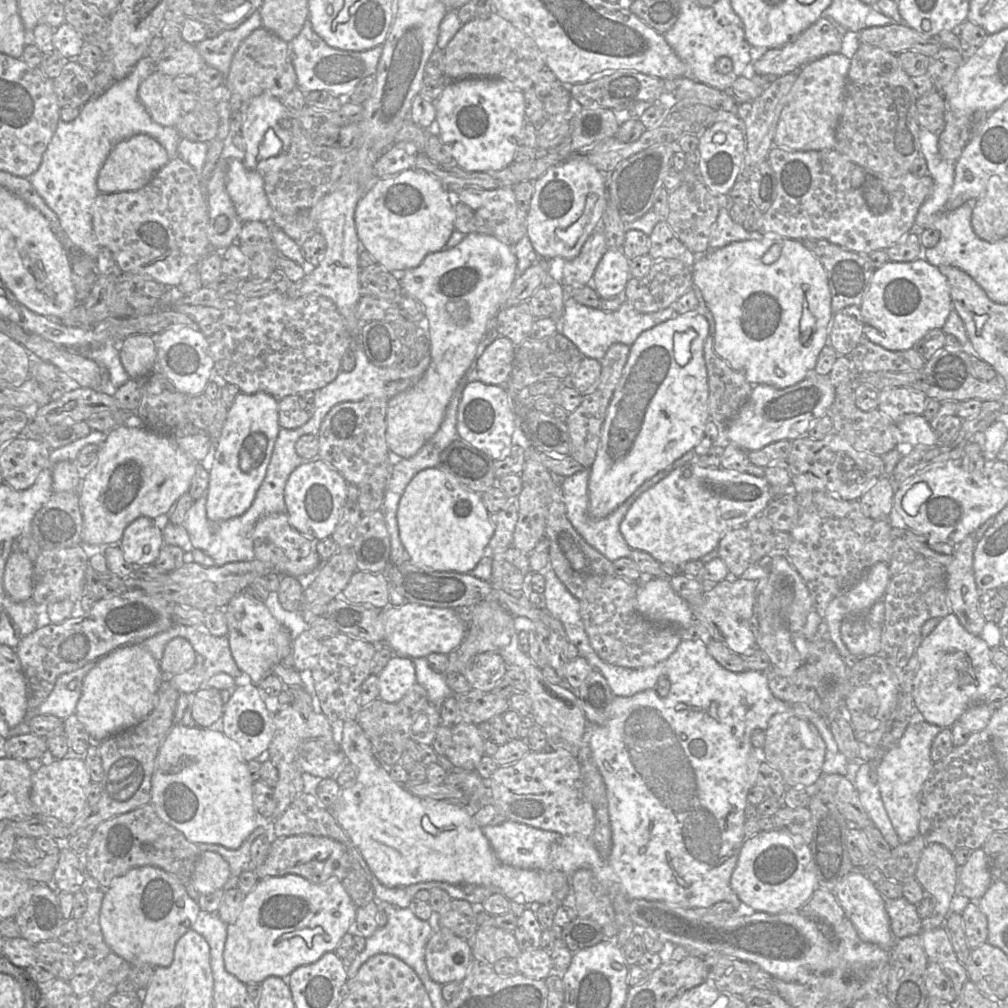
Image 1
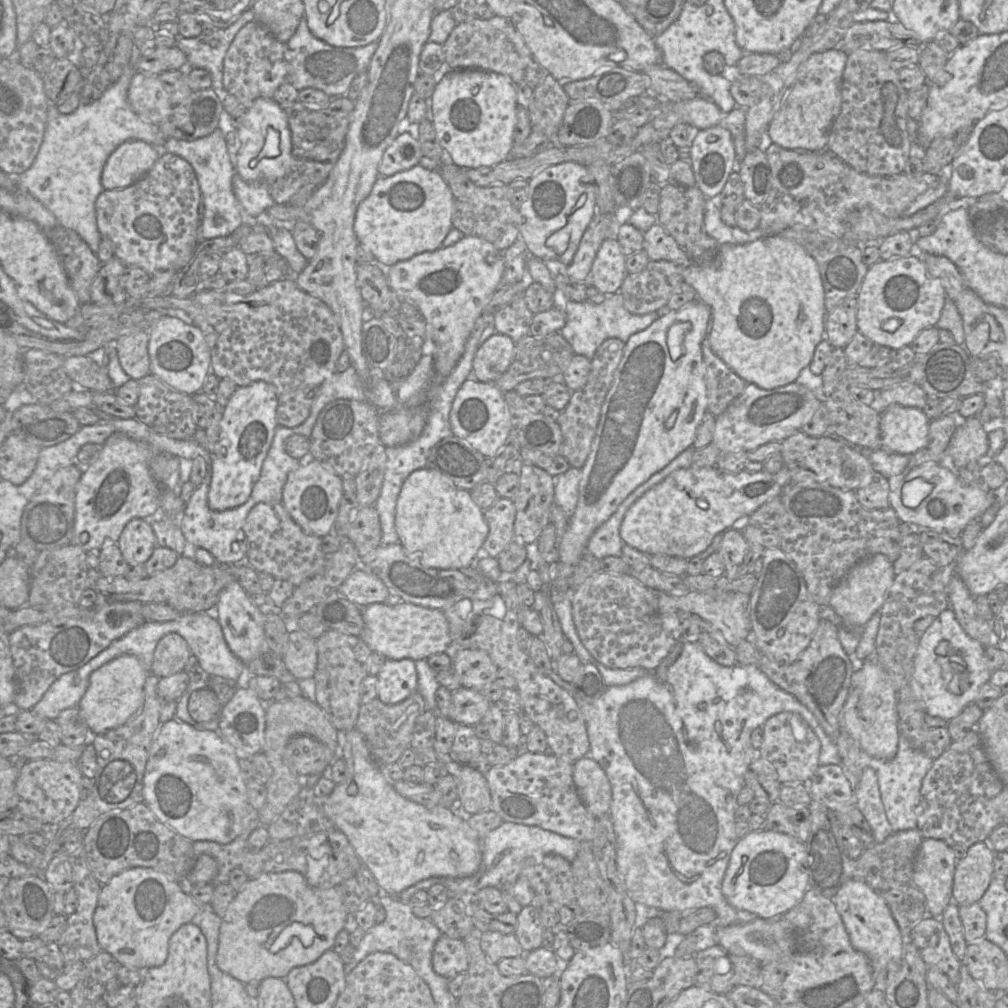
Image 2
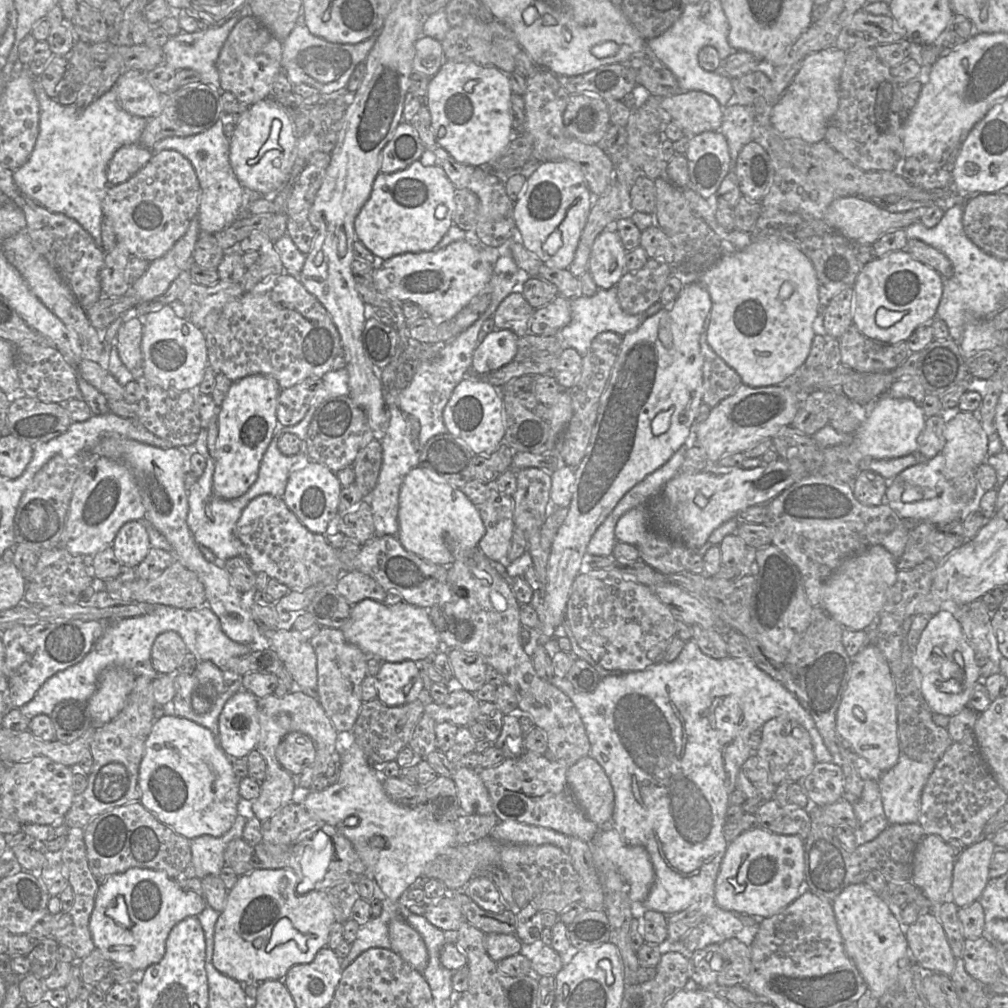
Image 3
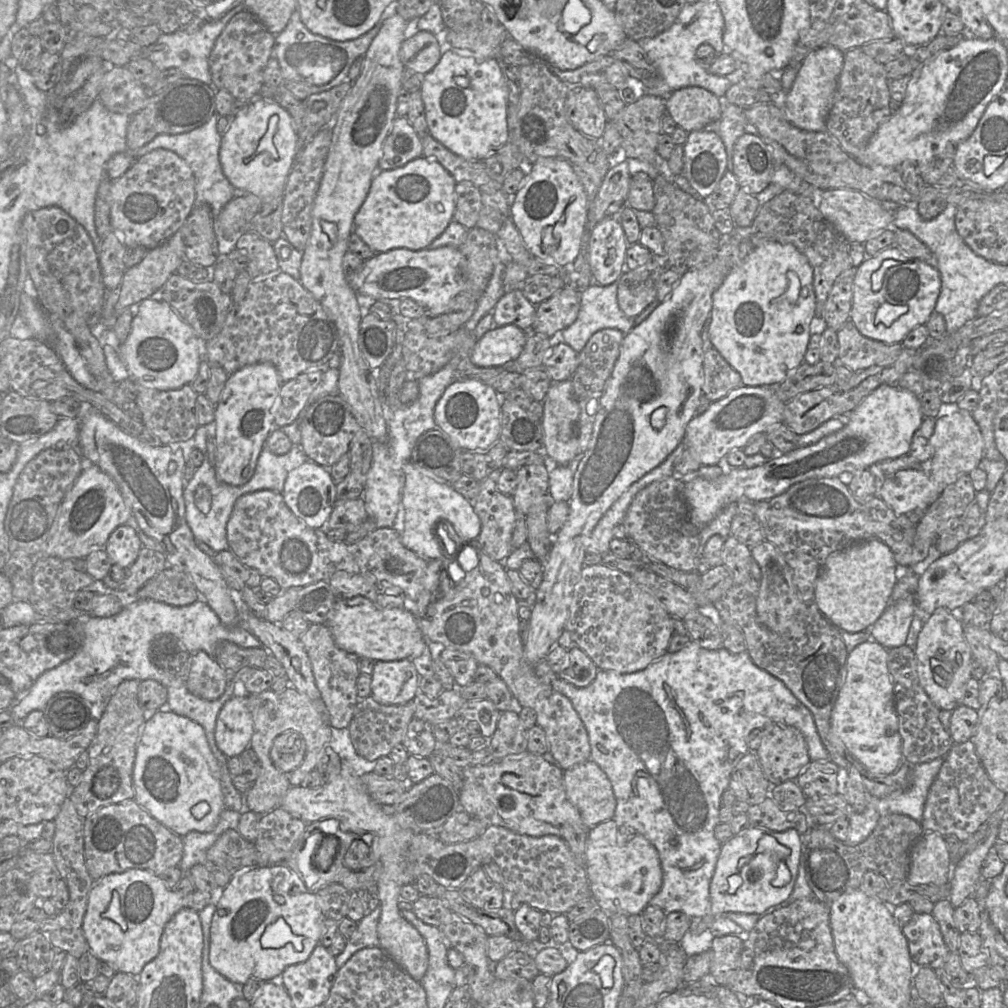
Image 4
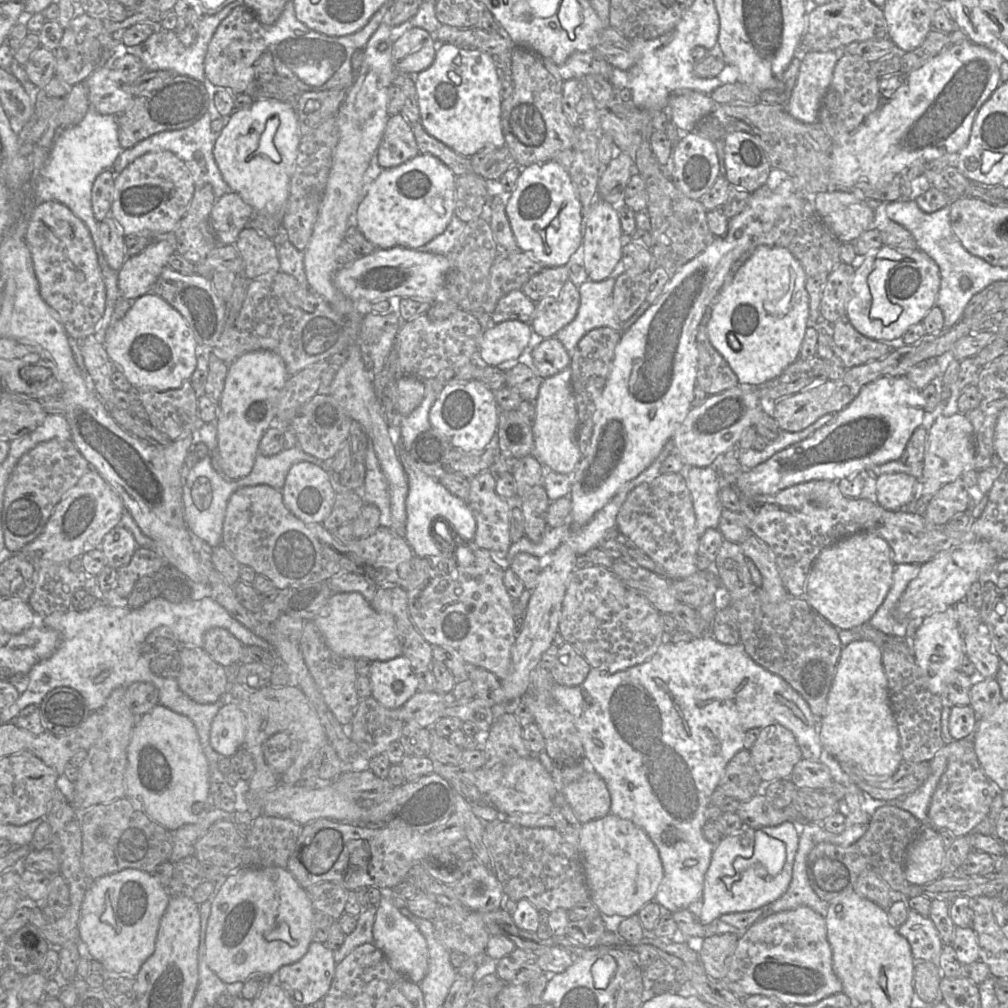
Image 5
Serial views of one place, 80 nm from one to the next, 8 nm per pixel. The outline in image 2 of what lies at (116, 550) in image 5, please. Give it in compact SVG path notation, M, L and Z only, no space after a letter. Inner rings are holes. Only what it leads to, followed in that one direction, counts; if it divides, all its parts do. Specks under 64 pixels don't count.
M133 518L125 525L117 545L130 567L144 565L158 546L151 523L142 518Z

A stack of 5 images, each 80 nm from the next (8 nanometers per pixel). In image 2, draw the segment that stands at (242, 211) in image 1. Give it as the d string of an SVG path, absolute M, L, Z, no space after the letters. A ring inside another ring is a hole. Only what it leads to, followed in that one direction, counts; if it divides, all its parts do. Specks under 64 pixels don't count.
M235 171L232 185L241 209L247 215L258 217L275 204L267 183L247 182Z

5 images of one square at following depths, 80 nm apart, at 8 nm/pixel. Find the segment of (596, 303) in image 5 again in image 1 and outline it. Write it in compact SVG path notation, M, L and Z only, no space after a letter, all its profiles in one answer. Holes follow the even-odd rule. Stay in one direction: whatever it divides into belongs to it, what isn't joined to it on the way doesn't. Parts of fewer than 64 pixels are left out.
M564 287L564 313L558 332L569 339L584 357L601 360L612 344L622 343L630 347L642 332L675 315L677 313L672 307L654 313L641 313L627 301L622 303L616 311L603 311L577 302L569 295L569 291L565 291Z

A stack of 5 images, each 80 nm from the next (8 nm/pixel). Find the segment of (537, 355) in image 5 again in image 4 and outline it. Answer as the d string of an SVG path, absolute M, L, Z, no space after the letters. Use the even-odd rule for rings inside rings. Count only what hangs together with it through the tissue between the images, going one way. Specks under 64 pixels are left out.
M558 342L552 346L542 368L553 382L569 380L578 367L578 356L569 345Z

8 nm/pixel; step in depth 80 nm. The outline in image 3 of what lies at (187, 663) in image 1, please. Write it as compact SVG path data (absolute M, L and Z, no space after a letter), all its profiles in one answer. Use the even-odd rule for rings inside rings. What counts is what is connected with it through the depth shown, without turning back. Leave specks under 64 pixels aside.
M163 632L152 645L152 665L157 672L175 675L187 653L187 646L177 632Z

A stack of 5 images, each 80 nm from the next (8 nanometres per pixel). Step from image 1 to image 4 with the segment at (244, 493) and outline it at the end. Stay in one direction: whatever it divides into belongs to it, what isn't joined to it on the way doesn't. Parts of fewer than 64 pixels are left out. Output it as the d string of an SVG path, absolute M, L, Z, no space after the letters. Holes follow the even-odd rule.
M270 363L247 365L229 374L221 399L216 405L215 422L212 426L212 435L217 444L216 476L219 481L232 486L242 486L254 475L258 457L265 447L268 435L273 428L281 428L274 425L274 409L282 383L277 369Z

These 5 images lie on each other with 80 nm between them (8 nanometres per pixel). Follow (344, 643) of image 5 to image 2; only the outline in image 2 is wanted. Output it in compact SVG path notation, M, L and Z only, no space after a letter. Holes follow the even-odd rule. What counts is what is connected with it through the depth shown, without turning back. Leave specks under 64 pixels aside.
M408 602L395 605L373 603L362 608L364 628L359 636L372 650L387 659L425 659L443 653L451 645L450 628L444 612Z

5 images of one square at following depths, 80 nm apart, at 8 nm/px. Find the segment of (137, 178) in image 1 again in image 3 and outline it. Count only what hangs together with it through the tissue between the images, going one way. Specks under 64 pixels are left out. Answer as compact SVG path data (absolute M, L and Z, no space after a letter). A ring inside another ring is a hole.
M140 143L120 147L107 166L108 184L117 185L126 182L150 160L152 155L153 151Z

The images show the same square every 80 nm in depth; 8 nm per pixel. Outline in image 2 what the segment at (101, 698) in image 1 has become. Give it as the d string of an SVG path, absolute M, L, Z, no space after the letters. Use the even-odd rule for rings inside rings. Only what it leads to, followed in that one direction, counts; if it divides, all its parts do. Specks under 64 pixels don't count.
M131 654L118 656L91 673L89 686L78 708L92 735L103 734L125 724L140 709L149 674L140 660Z

